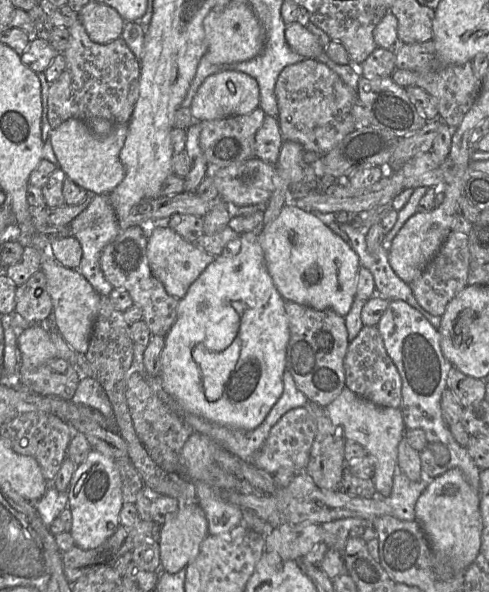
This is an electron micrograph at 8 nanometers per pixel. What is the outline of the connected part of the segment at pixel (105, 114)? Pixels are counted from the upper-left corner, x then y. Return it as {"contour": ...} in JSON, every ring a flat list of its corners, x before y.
{"contour":[[80,19,68,29,69,45,64,52,59,52,64,54,65,69,57,80,50,83,48,91,49,125,51,129,56,129,64,121,74,118,85,122,95,134,106,136,115,129,115,126,128,123,130,120,139,96,139,61,122,37,106,44,93,42]]}

